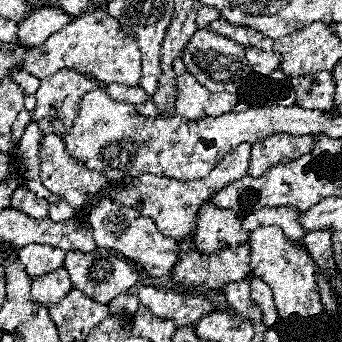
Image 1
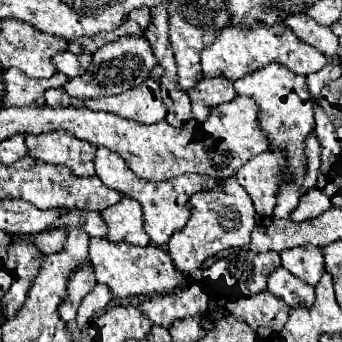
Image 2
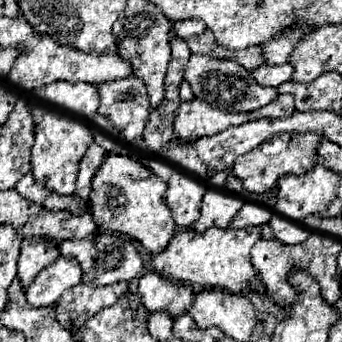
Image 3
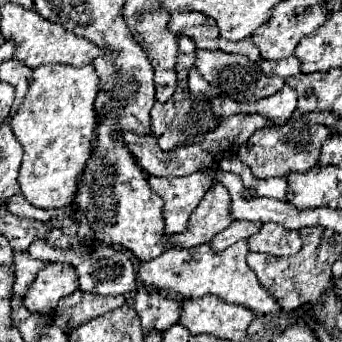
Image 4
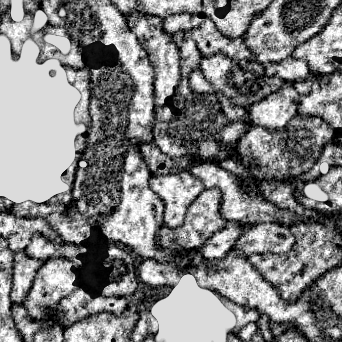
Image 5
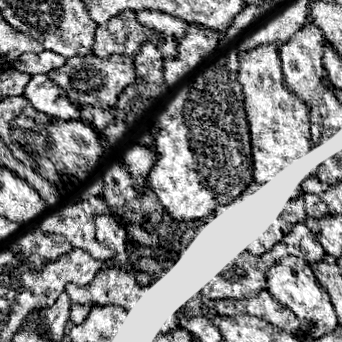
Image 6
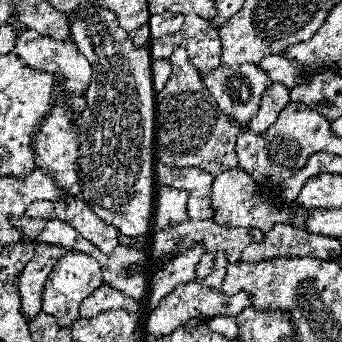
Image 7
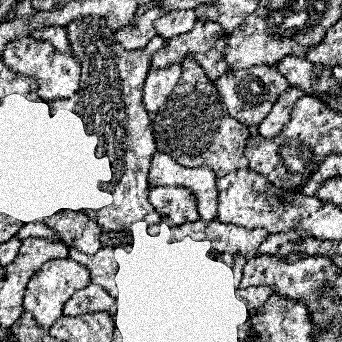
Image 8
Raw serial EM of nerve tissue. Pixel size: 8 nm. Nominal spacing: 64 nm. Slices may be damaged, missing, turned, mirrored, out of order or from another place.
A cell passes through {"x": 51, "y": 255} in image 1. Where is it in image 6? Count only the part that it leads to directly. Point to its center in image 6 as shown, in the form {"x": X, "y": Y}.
{"x": 330, "y": 275}

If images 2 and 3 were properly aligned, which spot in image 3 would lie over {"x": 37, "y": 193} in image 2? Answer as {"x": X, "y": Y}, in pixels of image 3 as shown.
{"x": 299, "y": 204}

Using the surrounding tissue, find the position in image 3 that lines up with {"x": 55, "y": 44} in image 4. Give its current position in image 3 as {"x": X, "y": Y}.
{"x": 48, "y": 61}

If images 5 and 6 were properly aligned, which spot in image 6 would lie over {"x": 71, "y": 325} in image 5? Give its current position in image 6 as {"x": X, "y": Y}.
{"x": 285, "y": 337}

